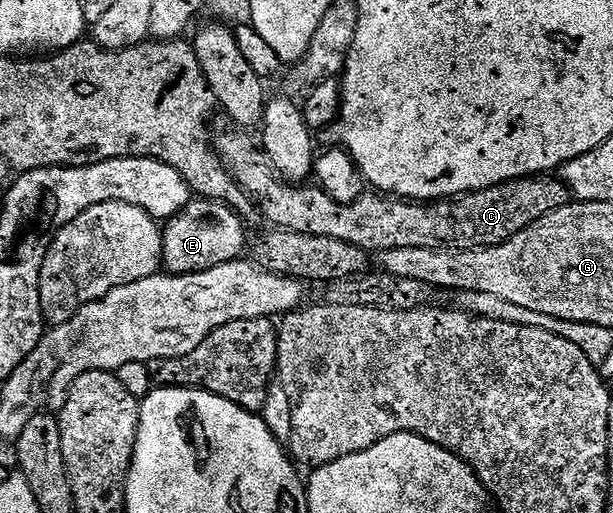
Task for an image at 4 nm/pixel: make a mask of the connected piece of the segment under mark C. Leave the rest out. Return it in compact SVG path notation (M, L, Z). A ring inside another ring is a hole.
M232 129L223 131L218 138L216 135L212 139L213 148L227 172L259 207L263 218L265 214L266 220L273 222L269 224L293 234L343 240L366 252L395 248L459 251L498 246L571 201L569 188L560 177L534 176L435 202L411 202L380 192L366 192L351 204L339 204L316 184L290 184L282 180L265 157L262 147L245 135L248 133Z

